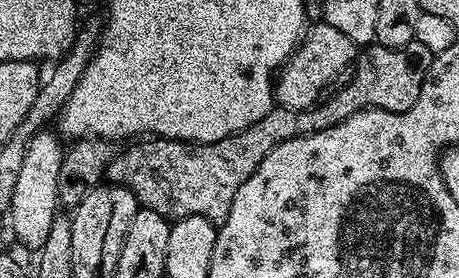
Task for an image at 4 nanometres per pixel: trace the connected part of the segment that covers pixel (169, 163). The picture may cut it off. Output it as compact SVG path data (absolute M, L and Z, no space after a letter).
M418 41L393 50L379 44L365 46L354 59L352 79L337 94L329 93L323 101L308 110L287 110L285 106L277 105L250 128L239 130L236 134L217 142L177 142L174 138L158 137L133 141L129 150L113 155L108 165L107 181L111 185L124 186L130 192L134 192L137 203L143 209L158 212L163 218L175 220L186 216L202 216L219 228L230 212L230 204L234 204L234 192L238 192L238 188L246 184L246 180L258 168L258 164L262 164L262 160L275 146L286 140L307 138L314 132L334 128L334 124L342 124L342 120L363 110L389 110L391 114L406 112L414 104L414 100L418 100L418 92L422 92L422 84L426 80L432 56L430 48Z

